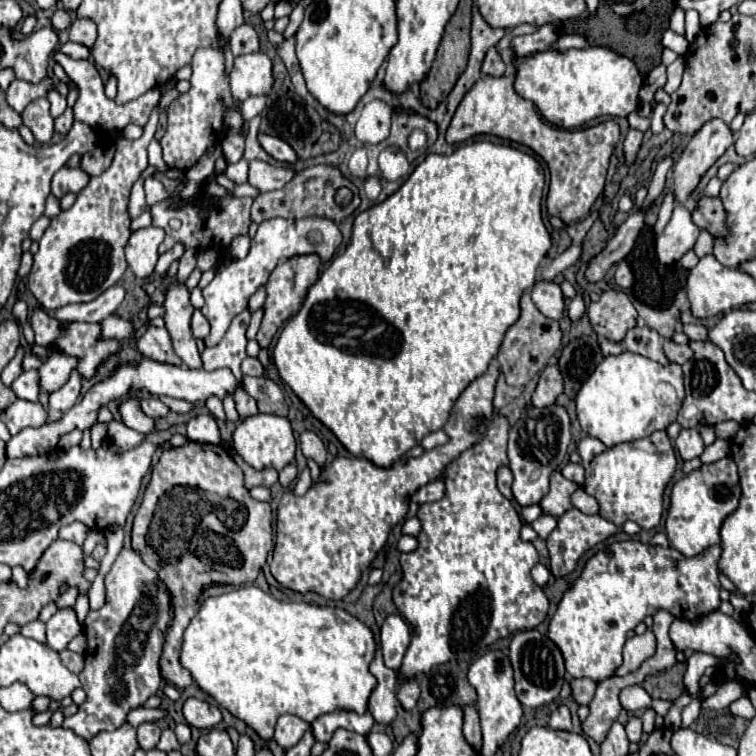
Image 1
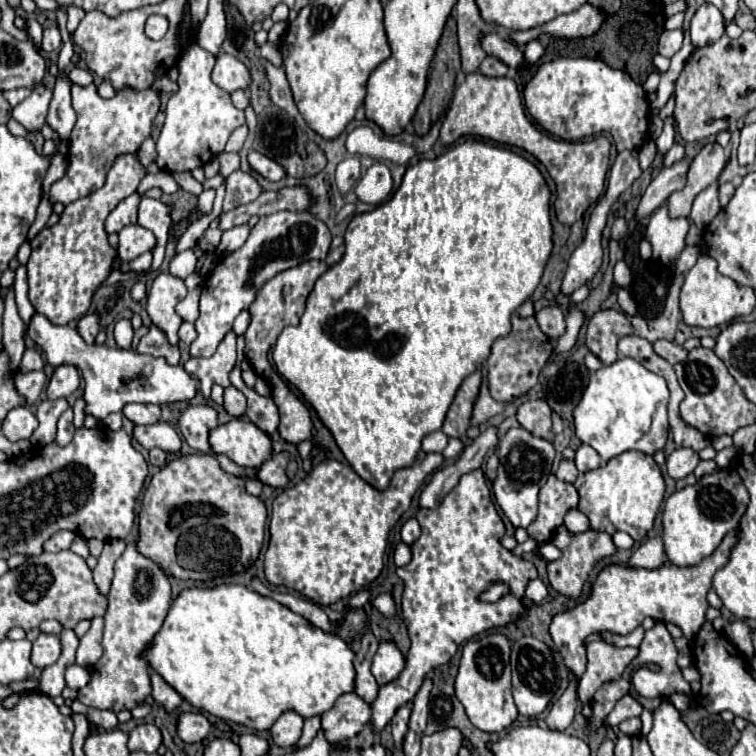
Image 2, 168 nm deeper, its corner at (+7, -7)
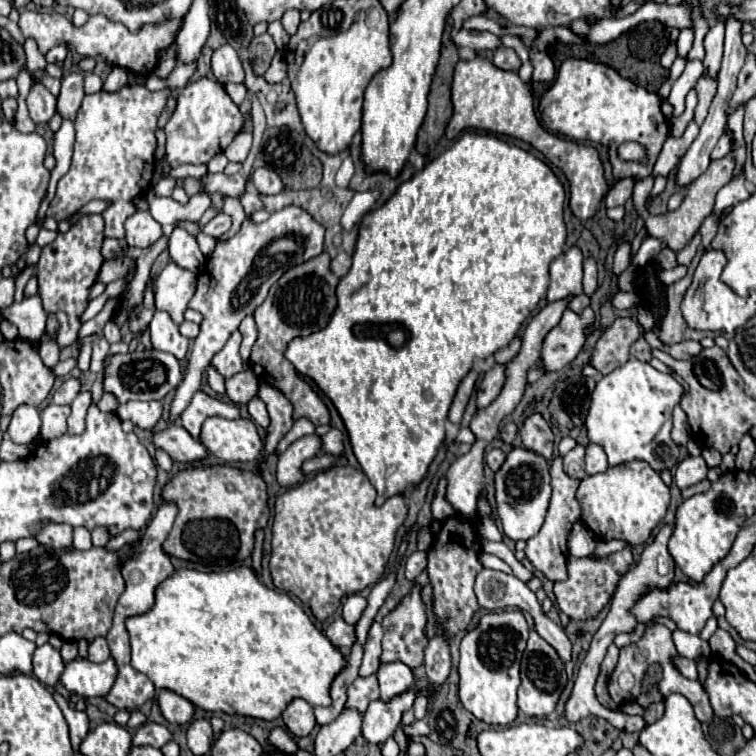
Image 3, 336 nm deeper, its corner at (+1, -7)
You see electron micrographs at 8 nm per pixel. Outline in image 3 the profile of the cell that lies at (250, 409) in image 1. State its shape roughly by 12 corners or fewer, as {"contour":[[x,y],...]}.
{"contour":[[253,370],[227,380],[227,396],[243,406],[257,394]]}

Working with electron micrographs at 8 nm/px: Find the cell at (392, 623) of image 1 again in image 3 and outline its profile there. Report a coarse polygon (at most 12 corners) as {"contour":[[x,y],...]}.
{"contour":[[403,662],[379,666],[381,698],[391,700],[413,686]]}

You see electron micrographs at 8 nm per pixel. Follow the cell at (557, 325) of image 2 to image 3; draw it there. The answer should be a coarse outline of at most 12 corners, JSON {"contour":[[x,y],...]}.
{"contour":[[593,308],[581,316],[565,310],[545,336],[541,362],[547,372],[571,364],[595,322]]}

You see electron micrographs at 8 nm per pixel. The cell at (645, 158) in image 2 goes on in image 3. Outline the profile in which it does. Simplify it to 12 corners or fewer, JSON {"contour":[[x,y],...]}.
{"contour":[[731,156],[711,160],[687,186],[679,210],[652,216],[635,182],[632,199],[649,236],[681,250],[713,212],[717,192],[731,180]]}

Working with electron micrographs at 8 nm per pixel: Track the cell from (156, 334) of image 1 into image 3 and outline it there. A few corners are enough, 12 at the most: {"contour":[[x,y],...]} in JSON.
{"contour":[[155,312],[151,344],[185,358],[189,340],[167,312]]}

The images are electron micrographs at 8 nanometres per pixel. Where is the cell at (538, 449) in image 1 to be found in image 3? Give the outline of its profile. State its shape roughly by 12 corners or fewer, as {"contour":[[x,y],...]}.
{"contour":[[515,446],[495,474],[505,536],[529,540],[551,496],[549,462]]}

